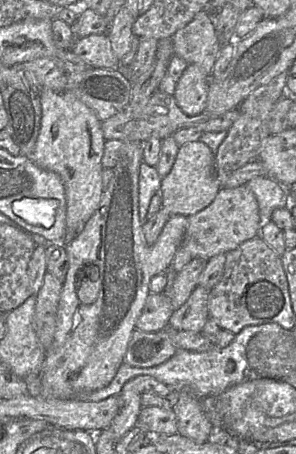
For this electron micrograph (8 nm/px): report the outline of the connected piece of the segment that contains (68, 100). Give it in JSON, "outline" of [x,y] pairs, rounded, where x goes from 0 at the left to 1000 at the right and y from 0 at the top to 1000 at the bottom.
{"outline":[[[145,192],[135,207],[142,253],[132,295],[105,348],[139,368],[199,385],[226,445],[223,502],[277,502],[331,458],[351,403],[341,359],[355,302],[341,267],[260,209],[230,198]]]}

